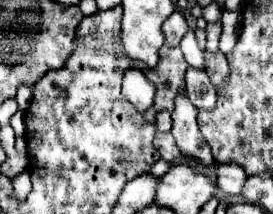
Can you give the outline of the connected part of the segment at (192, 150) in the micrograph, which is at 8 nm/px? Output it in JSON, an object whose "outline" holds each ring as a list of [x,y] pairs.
{"outline":[[[180,92],[174,100],[174,112],[172,112],[172,134],[176,138],[176,144],[182,154],[196,158],[202,164],[212,164],[214,158],[208,150],[208,144],[204,142],[198,124],[196,124],[198,108],[190,102],[188,92]]]}

